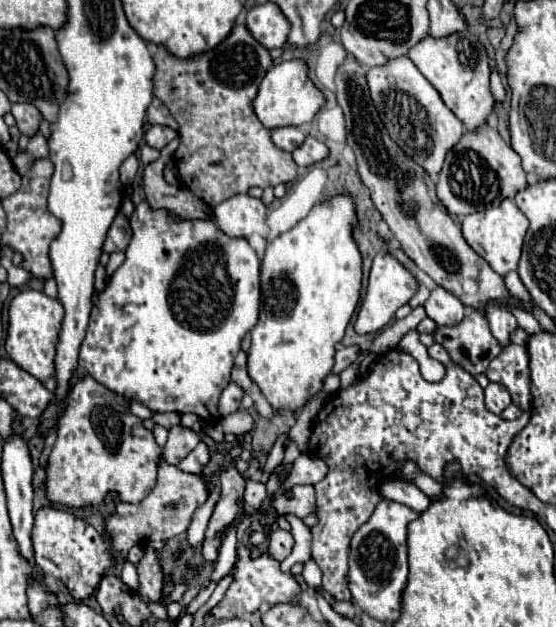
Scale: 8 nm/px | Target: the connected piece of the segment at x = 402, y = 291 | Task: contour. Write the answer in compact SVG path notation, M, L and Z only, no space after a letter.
M379 252L373 258L373 266L371 266L371 272L369 272L369 284L367 284L367 294L365 294L363 304L359 308L359 314L357 314L355 332L357 334L379 332L383 326L389 324L389 320L395 316L397 308L407 304L415 292L417 292L415 276L401 262L397 262L389 252Z

